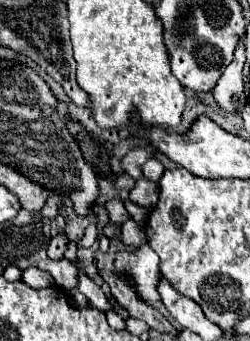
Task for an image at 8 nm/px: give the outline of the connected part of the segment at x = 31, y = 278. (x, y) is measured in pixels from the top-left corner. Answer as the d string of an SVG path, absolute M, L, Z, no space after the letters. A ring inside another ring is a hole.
M34 266L26 268L22 276L24 276L24 282L26 282L28 286L32 286L32 288L48 288L48 286L54 286L54 278L52 278L48 272L38 270L38 268L34 268Z

